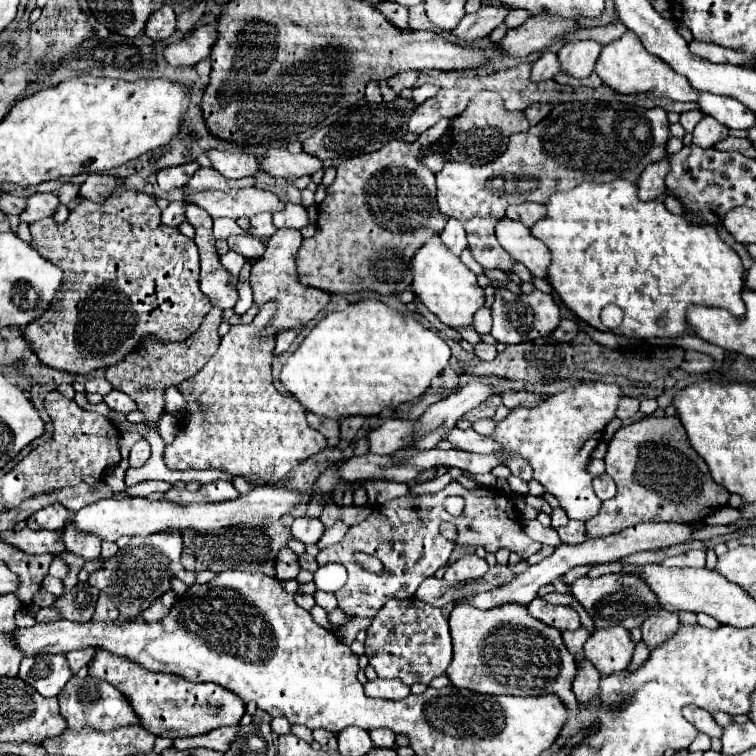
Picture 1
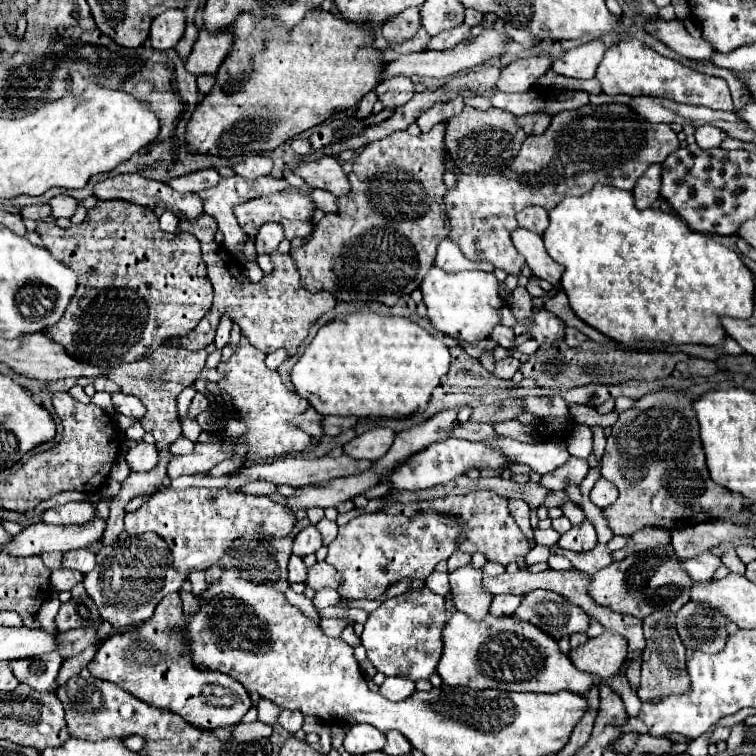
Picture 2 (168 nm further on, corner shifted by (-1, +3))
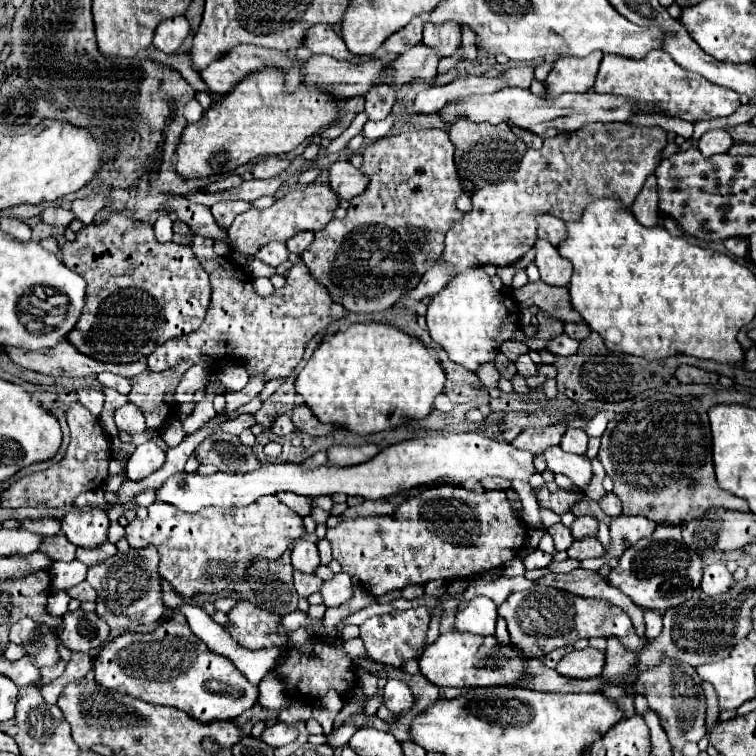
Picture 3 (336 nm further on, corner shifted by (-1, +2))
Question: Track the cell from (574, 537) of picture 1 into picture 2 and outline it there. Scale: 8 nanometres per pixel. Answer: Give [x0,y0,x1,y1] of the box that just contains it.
[558,520,596,552]

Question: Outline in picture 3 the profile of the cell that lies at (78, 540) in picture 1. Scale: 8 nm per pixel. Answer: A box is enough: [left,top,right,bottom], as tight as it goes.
[50,559,88,591]

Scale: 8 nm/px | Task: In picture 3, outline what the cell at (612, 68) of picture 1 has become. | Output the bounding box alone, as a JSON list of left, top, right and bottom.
[594,49,740,123]

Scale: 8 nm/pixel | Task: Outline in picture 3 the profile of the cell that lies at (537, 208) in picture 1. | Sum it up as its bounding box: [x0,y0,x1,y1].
[536,213,566,245]

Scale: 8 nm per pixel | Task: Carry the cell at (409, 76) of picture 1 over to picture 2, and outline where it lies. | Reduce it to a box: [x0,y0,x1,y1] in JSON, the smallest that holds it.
[374,76,414,108]

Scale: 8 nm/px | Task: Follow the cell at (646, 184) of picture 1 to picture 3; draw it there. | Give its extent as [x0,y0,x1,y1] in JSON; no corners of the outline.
[632,175,658,227]

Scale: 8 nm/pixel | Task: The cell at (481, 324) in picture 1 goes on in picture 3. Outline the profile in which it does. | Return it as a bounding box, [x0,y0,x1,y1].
[515,353,536,377]

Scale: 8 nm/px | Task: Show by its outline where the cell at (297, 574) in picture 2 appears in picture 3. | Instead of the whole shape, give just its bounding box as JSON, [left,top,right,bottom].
[294,571,322,597]

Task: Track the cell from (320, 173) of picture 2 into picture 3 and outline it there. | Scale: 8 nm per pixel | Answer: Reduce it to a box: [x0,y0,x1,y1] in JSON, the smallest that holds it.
[328,159,368,201]

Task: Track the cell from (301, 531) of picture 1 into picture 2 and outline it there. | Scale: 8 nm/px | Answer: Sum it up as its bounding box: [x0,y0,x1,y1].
[294,526,322,558]

